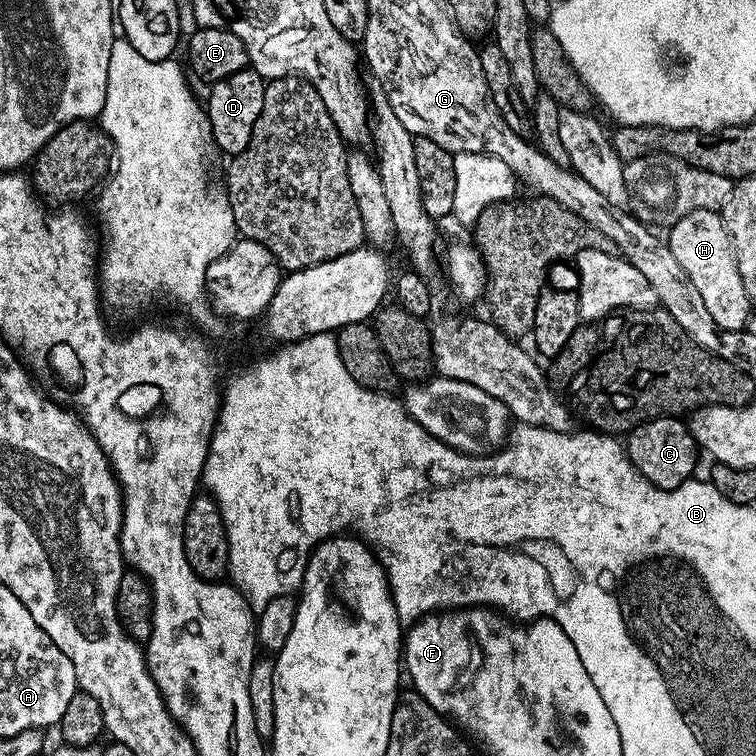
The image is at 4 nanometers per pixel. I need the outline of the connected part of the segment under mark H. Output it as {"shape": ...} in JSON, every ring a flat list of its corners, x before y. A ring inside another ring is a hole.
{"shape":[[699,208,676,221,667,231,666,239,670,250,674,258,678,258,678,266,682,266,690,282,694,282,698,294,702,294,702,302,706,302,710,318,714,318,716,325,724,330,745,331,749,327,748,315,754,312,754,306,746,294,746,286,738,270,736,252,732,248,732,239,728,227,724,225,723,215,710,208]]}

